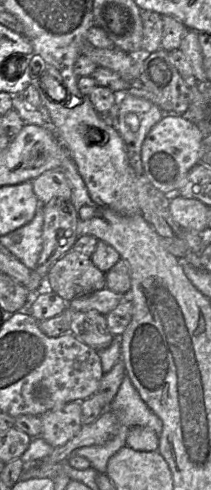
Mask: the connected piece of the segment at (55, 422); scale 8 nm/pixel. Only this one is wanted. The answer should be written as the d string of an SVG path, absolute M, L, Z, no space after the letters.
M72 401L63 407L42 414L41 437L52 447L65 445L82 429L82 401Z

